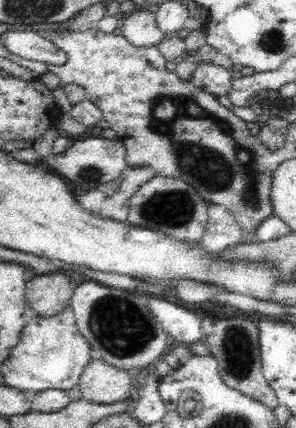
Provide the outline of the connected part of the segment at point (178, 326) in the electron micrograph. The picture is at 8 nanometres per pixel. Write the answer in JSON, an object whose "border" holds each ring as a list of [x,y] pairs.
{"border":[[[148,297],[147,304],[155,319],[163,326],[166,333],[171,335],[172,345],[179,343],[189,347],[193,343],[203,342],[207,337],[208,334],[203,329],[203,318],[192,311],[187,311],[179,304],[174,304],[174,301]]]}

